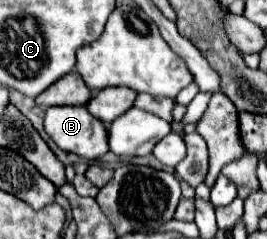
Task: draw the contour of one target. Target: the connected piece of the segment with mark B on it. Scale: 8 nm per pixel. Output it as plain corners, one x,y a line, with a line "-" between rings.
53,106
45,110
45,132
69,154
95,160
109,152
107,128
85,106

